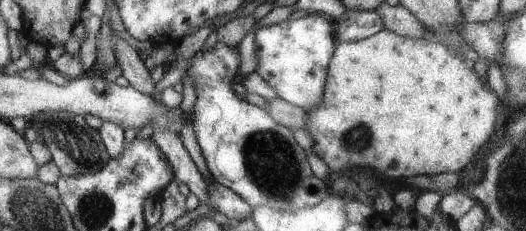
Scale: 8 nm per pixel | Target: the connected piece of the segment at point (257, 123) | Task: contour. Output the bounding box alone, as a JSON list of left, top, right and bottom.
[186,42,330,213]

